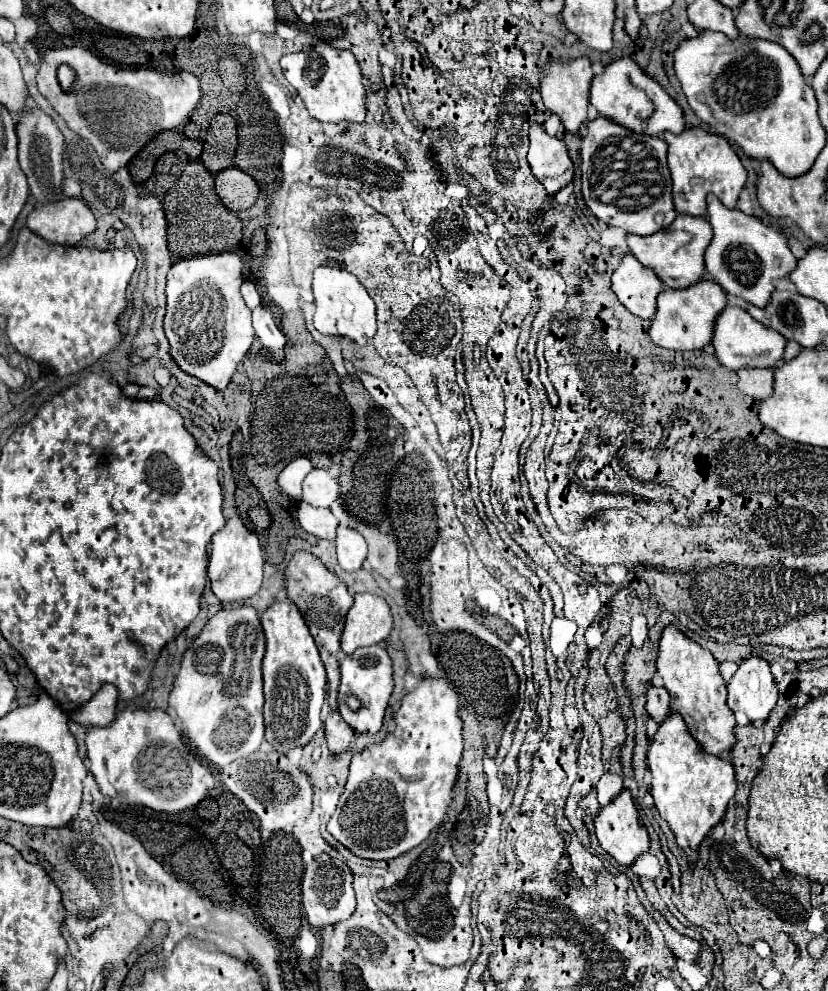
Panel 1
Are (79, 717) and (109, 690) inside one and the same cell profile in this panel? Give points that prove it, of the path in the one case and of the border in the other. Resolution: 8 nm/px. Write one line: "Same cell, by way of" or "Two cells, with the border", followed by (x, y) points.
Same cell, by way of (93, 707)

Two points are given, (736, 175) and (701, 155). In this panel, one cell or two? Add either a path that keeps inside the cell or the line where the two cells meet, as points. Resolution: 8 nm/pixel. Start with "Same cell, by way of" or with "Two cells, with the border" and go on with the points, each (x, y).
Same cell, by way of (720, 166)

